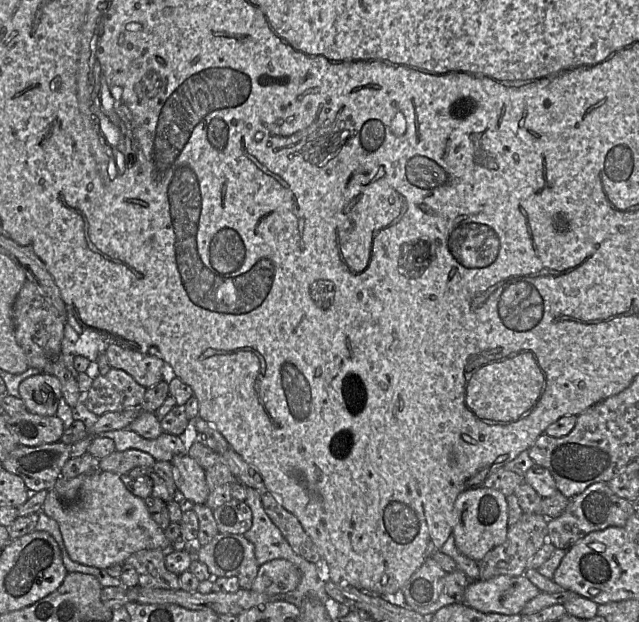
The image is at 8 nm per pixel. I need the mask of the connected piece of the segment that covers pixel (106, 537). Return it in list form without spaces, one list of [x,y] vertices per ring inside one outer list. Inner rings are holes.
[[[98,469],[84,474],[88,475],[80,487],[76,501],[64,504],[56,491],[50,489],[42,507],[42,511],[58,523],[65,548],[72,561],[105,570],[113,565],[123,565],[128,557],[141,550],[159,549],[165,556],[174,551],[173,544],[167,539],[164,530],[149,514],[145,501],[133,495],[119,475]]]

